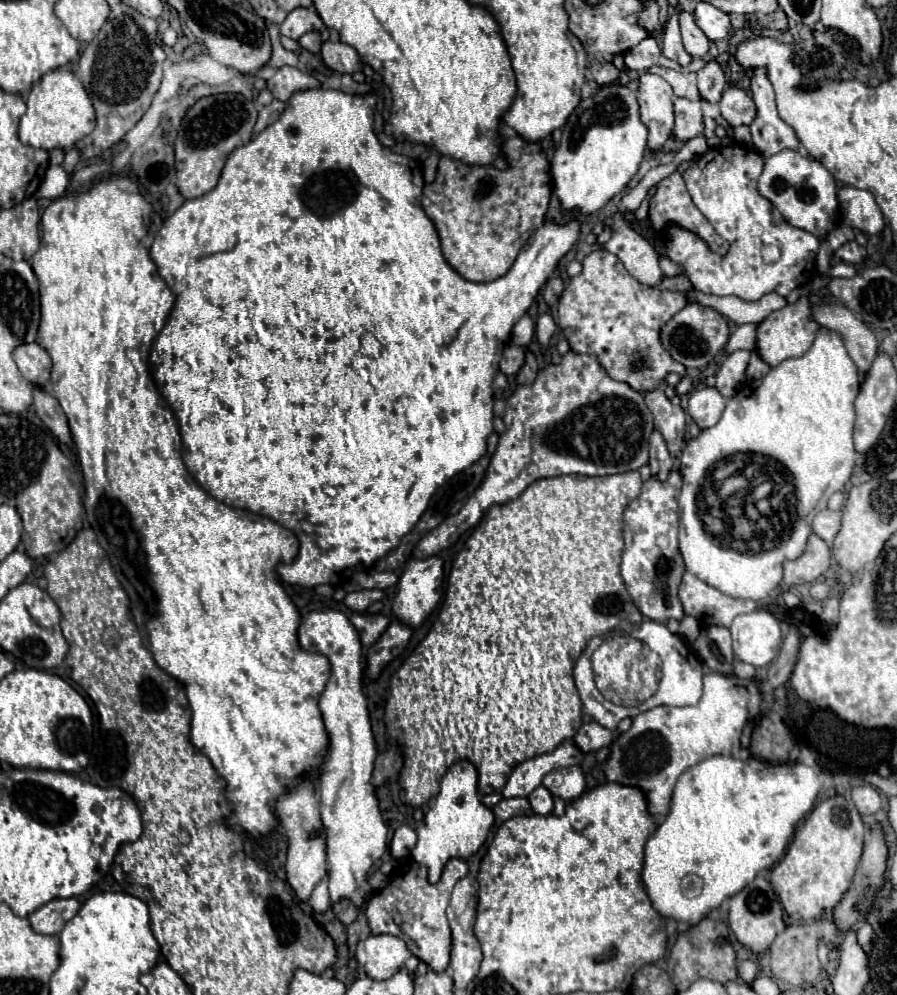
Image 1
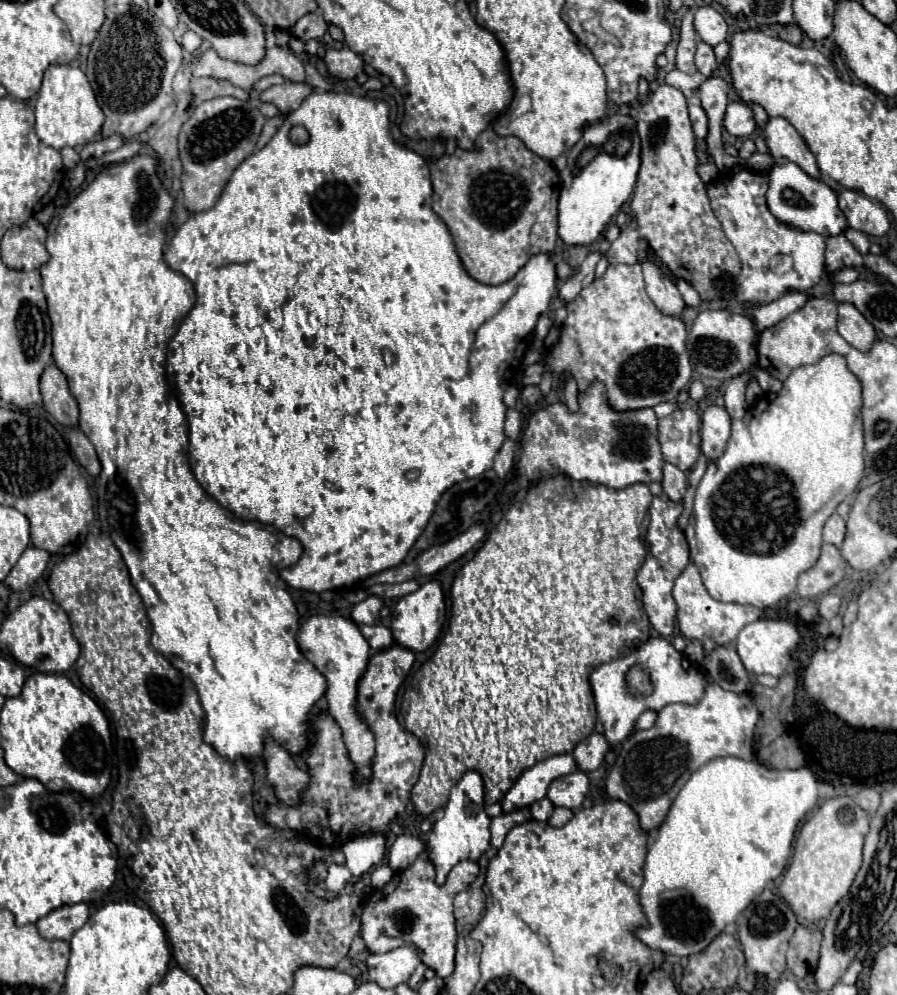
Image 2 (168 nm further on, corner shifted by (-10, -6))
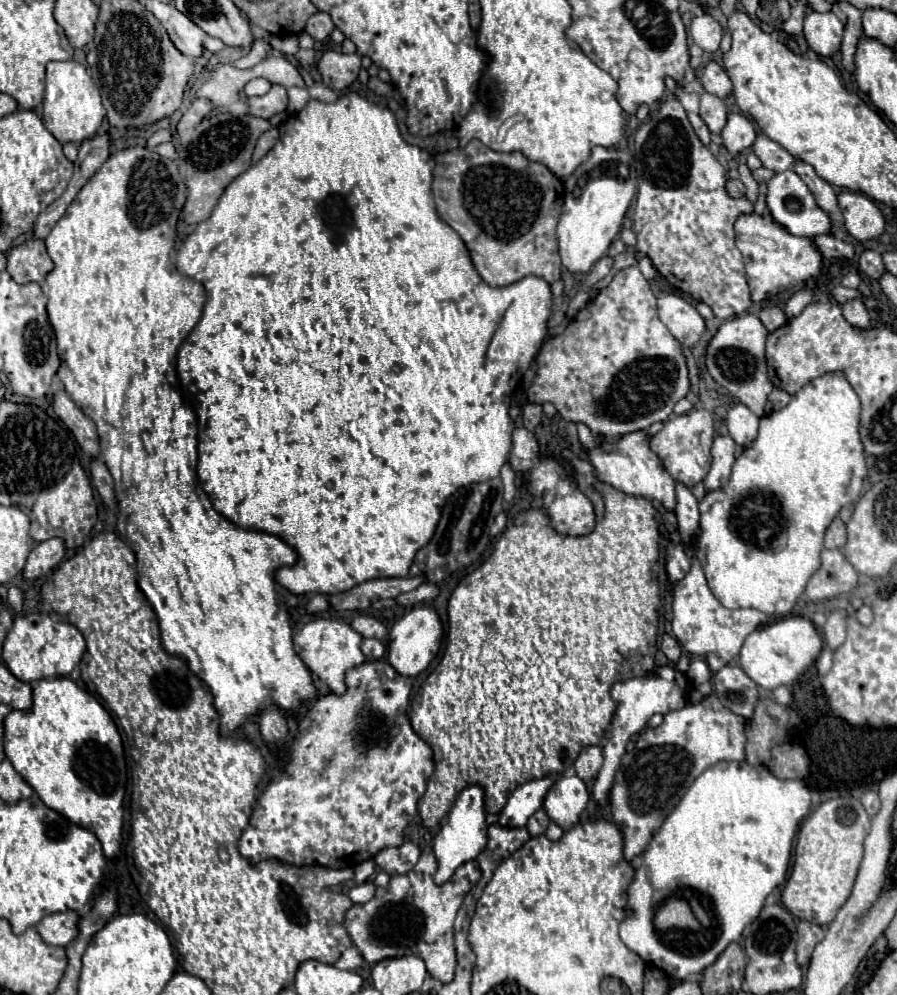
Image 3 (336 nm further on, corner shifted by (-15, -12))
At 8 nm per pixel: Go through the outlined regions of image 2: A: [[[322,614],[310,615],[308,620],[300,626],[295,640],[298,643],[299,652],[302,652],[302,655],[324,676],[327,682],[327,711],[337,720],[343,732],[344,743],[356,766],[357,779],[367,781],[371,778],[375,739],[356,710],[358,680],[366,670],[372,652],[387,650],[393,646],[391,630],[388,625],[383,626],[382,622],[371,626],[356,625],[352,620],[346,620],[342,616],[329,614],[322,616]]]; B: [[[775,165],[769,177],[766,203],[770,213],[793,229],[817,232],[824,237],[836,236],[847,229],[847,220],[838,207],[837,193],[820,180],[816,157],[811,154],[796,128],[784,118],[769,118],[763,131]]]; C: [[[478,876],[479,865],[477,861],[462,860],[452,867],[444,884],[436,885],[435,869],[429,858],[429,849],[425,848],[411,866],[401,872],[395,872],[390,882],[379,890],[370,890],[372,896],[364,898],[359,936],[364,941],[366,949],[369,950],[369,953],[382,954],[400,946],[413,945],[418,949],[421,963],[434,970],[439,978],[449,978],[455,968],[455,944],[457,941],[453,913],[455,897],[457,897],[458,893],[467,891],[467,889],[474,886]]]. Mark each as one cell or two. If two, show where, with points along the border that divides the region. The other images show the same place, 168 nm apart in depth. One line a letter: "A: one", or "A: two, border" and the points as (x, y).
A: two, border (359, 625), (358, 629), (372, 651)
B: two, border (775, 164), (793, 161), (807, 175), (819, 179)
C: one

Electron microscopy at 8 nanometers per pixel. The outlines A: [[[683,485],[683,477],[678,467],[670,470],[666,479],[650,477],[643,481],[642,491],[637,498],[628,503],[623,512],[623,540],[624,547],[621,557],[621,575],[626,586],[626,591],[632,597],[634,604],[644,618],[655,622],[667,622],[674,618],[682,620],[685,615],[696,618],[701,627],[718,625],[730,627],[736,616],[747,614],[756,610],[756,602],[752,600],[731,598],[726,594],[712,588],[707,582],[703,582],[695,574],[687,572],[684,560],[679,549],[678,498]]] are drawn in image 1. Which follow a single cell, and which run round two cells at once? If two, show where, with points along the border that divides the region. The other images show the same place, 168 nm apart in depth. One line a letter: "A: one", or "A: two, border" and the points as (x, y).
A: two, border (686, 571), (681, 578), (677, 590), (677, 597), (685, 614)

